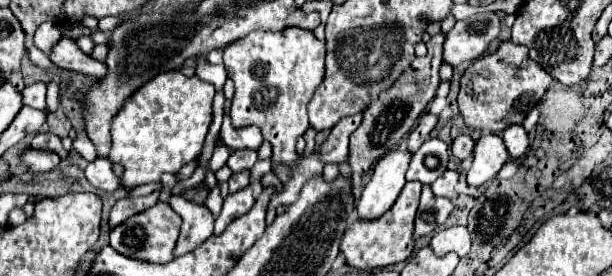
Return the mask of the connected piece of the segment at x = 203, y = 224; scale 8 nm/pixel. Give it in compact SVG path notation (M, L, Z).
M170 197L168 205L182 217L182 229L180 237L174 247L174 257L180 257L198 245L202 245L214 231L214 217L204 205L196 205L188 199Z

